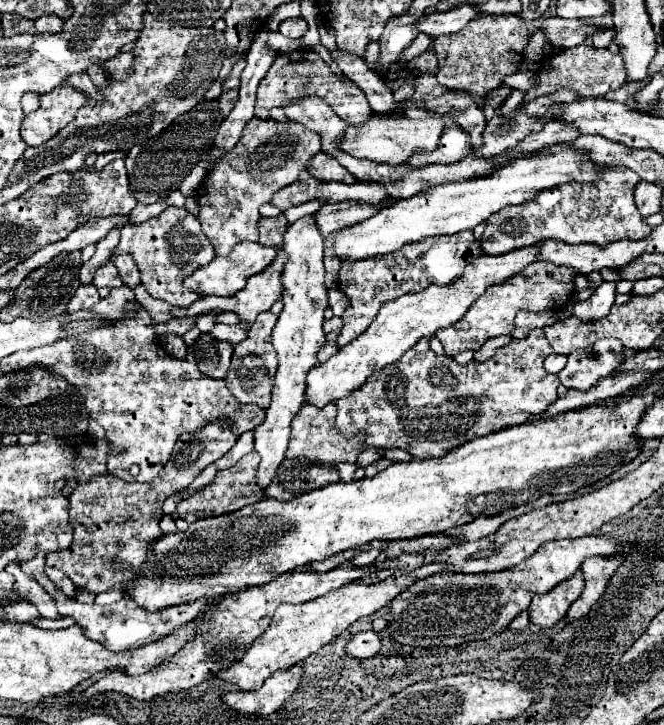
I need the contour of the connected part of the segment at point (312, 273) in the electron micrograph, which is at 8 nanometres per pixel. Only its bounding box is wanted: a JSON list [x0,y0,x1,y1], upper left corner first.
[255,216,327,488]

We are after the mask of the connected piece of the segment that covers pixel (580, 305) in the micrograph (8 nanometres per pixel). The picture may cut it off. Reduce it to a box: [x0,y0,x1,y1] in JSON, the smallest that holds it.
[573,282,617,320]

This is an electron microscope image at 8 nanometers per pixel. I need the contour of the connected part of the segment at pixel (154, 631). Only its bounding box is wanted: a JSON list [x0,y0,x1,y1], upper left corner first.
[31,572,207,652]

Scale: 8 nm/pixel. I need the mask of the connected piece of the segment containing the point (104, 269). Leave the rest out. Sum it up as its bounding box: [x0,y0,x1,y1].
[93,262,121,288]

